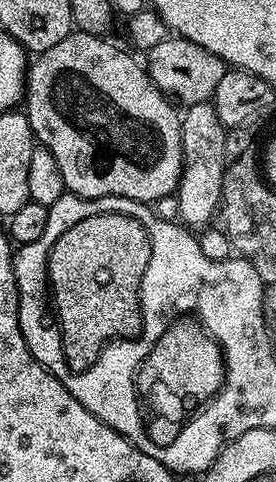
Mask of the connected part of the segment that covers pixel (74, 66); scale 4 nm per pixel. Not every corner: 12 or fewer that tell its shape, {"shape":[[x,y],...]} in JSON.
{"shape":[[105,35],[29,65],[24,111],[66,191],[182,182],[182,121]]}

